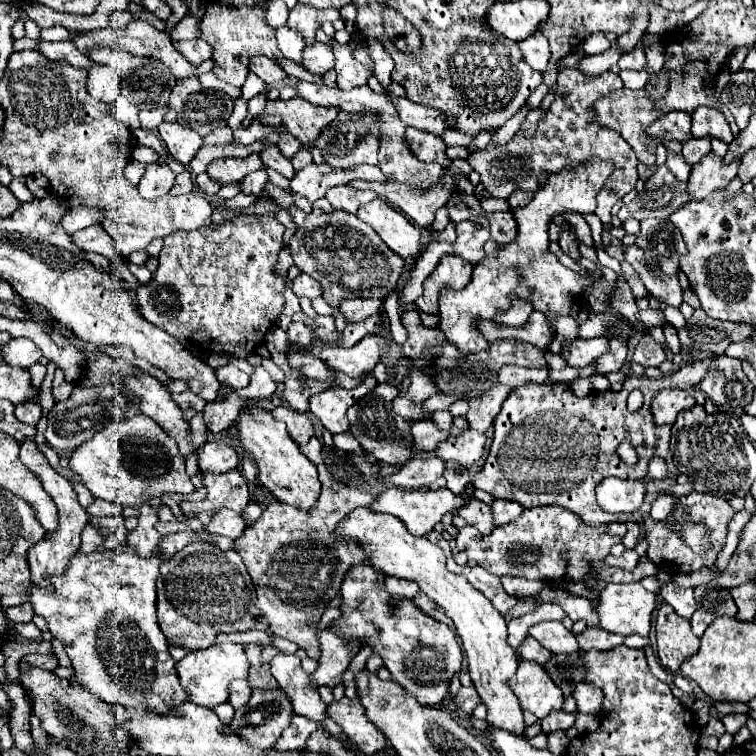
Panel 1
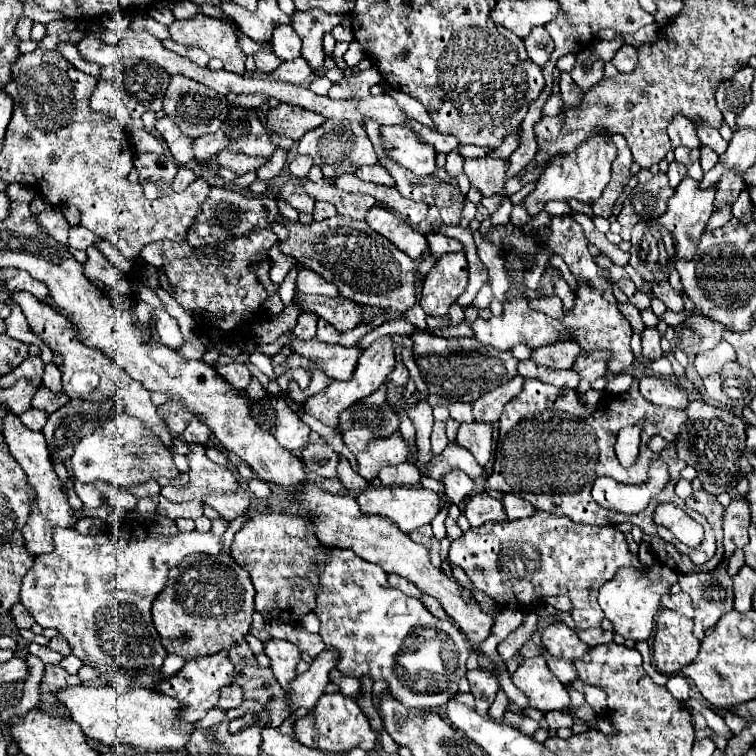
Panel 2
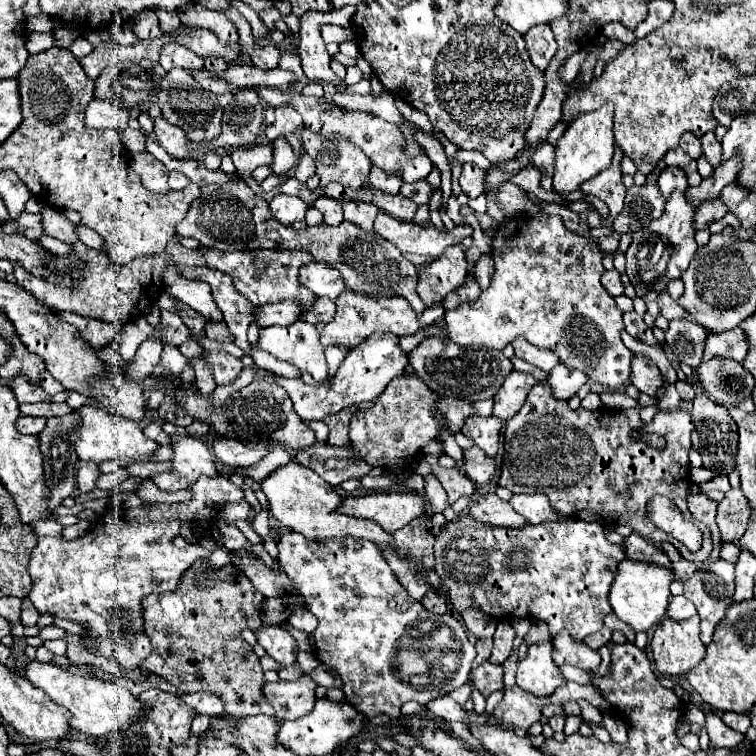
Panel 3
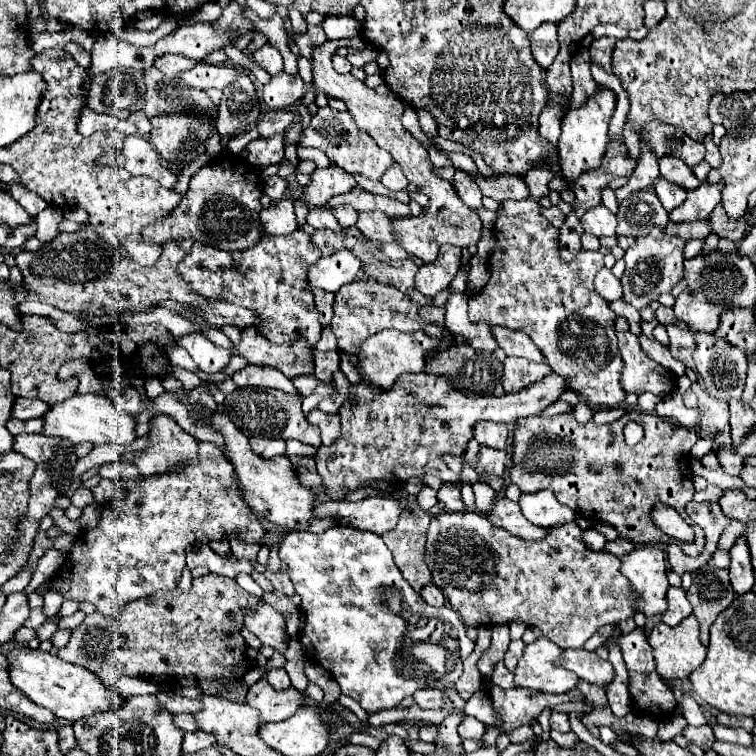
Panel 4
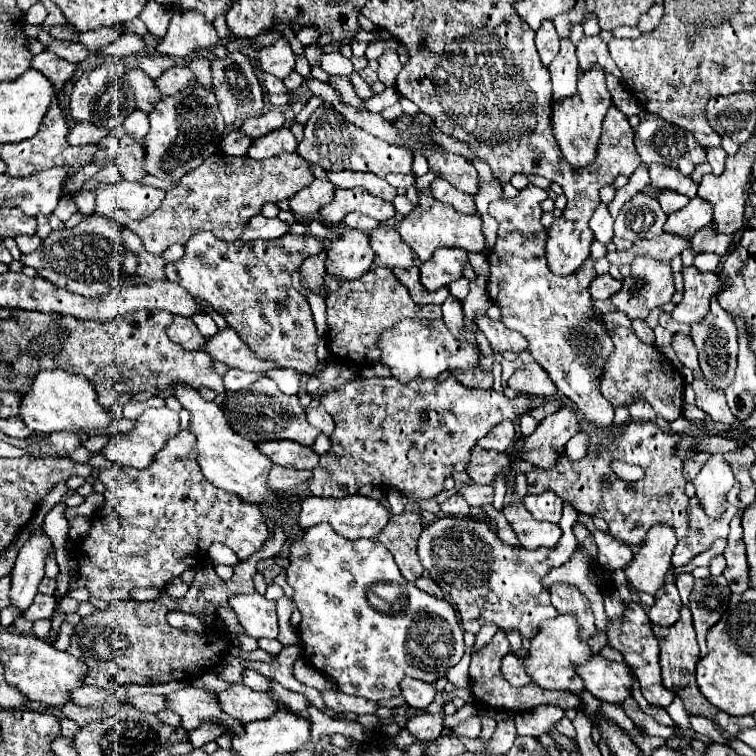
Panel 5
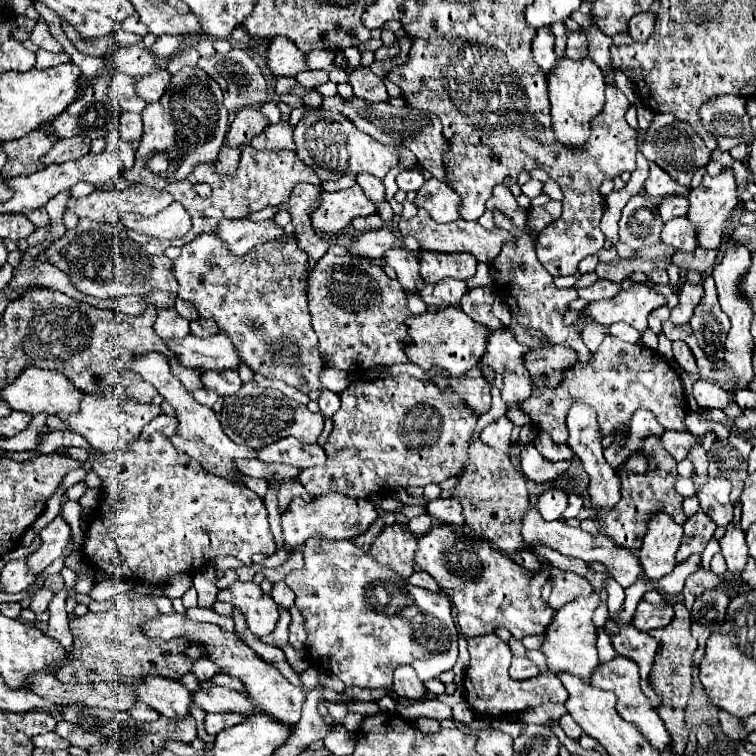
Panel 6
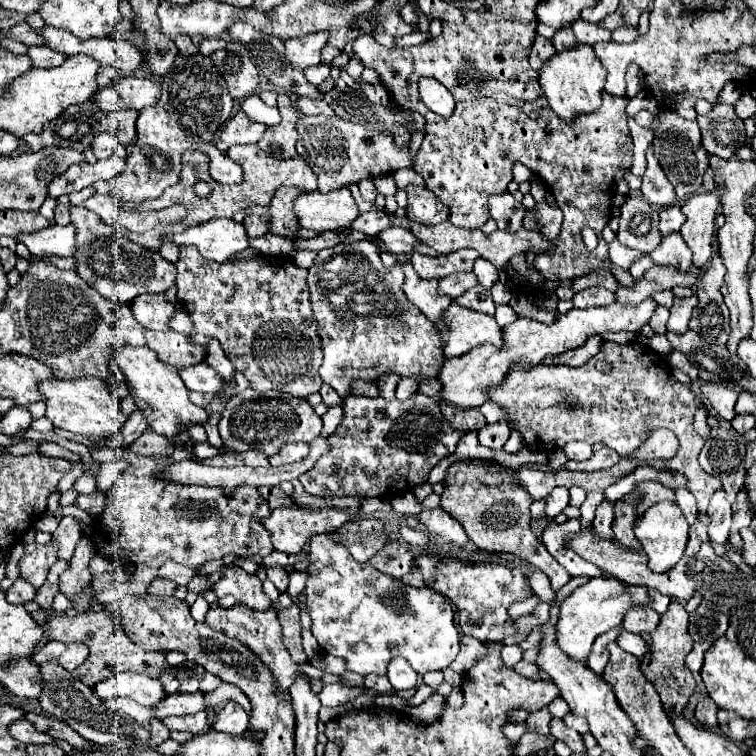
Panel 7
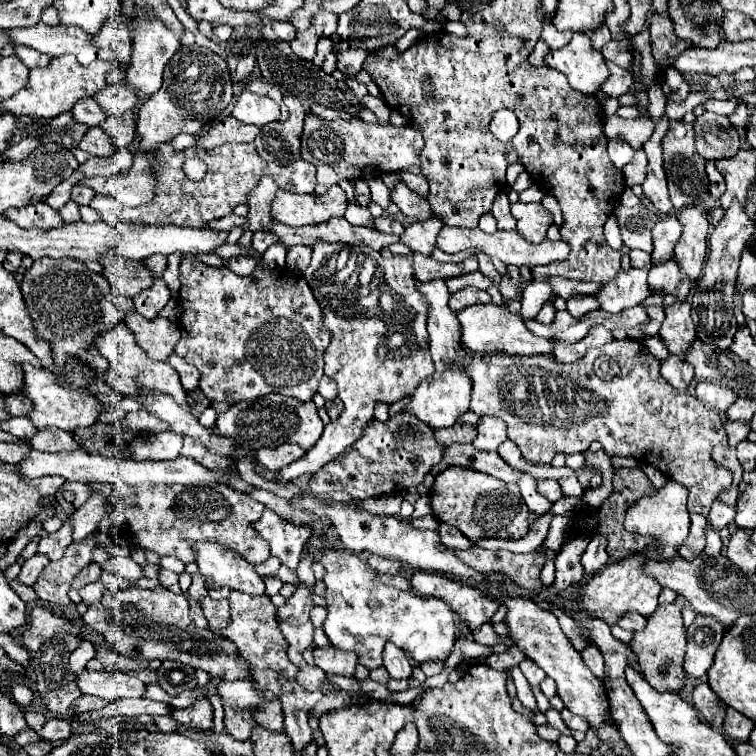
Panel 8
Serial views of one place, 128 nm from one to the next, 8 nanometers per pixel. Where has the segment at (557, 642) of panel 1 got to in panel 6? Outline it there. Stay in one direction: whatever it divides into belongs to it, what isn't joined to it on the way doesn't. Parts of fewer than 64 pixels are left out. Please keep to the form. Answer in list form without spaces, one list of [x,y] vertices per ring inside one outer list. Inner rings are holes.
[[[616,656],[612,658],[610,662],[606,662],[604,666],[598,666],[590,678],[590,682],[594,682],[594,686],[602,688],[602,690],[612,690],[616,696],[618,696],[618,702],[616,702],[616,710],[618,714],[628,720],[628,722],[634,722],[640,732],[652,742],[652,746],[660,752],[666,752],[670,750],[670,736],[668,736],[668,730],[664,726],[664,722],[660,720],[656,708],[652,708],[652,702],[644,696],[642,688],[640,688],[640,674],[638,674],[638,668],[636,668],[636,662],[634,660],[628,660],[624,656]]]

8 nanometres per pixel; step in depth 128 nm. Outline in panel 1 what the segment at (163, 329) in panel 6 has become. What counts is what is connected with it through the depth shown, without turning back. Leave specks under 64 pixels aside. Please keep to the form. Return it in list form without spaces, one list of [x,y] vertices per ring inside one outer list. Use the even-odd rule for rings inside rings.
[[[226,364],[226,366],[220,366],[216,368],[216,374],[220,378],[220,382],[224,382],[228,386],[228,390],[238,390],[238,388],[244,388],[248,382],[250,382],[250,376],[242,370],[238,370],[236,366],[232,364]]]

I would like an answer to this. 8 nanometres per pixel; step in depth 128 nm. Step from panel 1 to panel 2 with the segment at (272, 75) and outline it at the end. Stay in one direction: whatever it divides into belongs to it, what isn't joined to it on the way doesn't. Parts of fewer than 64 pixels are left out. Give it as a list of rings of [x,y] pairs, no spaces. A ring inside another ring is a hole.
[[[256,52],[254,60],[256,60],[256,68],[260,72],[272,72],[282,64],[282,60],[274,52]]]

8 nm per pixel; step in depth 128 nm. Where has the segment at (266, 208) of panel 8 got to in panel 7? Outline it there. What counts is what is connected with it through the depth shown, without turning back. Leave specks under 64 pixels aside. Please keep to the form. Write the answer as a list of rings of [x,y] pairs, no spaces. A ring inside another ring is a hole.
[[[278,188],[272,196],[270,202],[270,234],[278,234],[278,236],[286,236],[286,238],[294,238],[296,230],[298,230],[298,222],[296,222],[296,214],[292,210],[292,202],[294,198],[302,194],[300,188]]]

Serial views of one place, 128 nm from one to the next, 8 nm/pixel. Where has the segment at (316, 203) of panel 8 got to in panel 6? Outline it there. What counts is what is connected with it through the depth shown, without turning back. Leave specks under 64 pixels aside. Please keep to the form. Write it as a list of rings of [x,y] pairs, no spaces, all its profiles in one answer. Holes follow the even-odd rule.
[[[360,186],[338,192],[322,192],[318,208],[312,210],[312,226],[324,234],[338,234],[358,216],[374,214],[374,202],[368,200]]]

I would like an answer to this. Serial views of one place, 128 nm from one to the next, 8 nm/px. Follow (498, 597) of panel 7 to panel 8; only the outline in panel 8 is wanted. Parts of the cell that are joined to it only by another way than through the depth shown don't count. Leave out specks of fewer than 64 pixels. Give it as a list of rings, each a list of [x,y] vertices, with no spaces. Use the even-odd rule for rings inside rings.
[[[414,572],[410,584],[412,584],[412,590],[420,596],[434,596],[434,598],[444,600],[472,628],[478,628],[484,622],[490,622],[490,618],[496,614],[500,606],[494,598],[484,596],[470,582],[452,580],[440,574],[432,574],[432,572],[430,574]]]

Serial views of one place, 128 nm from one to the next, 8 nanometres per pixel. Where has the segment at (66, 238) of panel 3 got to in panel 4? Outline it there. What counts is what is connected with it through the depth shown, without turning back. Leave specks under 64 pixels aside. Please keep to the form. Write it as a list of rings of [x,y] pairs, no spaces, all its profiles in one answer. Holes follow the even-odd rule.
[[[48,206],[36,218],[36,238],[40,242],[50,242],[58,234],[58,222],[62,220],[62,210]]]

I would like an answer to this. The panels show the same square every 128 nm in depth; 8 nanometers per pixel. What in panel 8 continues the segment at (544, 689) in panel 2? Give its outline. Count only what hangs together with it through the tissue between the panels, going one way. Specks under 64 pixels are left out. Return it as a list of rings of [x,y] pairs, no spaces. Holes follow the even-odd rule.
[[[636,552],[636,556],[628,556],[620,562],[614,562],[594,574],[580,590],[580,600],[590,616],[606,620],[610,626],[616,624],[616,618],[628,610],[636,610],[642,616],[650,616],[658,606],[658,594],[662,586],[656,582],[654,576],[644,572],[644,564],[650,560],[644,552]]]

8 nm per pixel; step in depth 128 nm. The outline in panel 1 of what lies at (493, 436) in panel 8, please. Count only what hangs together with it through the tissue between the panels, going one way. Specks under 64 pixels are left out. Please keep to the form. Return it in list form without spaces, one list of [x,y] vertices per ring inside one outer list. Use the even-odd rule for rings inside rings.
[[[468,428],[460,432],[456,438],[450,436],[448,440],[444,440],[438,446],[438,456],[444,460],[456,460],[466,468],[474,468],[482,460],[484,444],[486,444],[486,434]]]

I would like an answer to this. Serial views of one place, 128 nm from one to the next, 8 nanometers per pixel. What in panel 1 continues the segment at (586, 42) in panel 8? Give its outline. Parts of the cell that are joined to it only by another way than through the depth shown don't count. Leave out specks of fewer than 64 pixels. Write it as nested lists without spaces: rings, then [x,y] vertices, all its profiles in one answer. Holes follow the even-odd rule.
[[[588,160],[580,168],[564,168],[556,176],[550,176],[546,186],[536,192],[530,204],[516,208],[512,214],[518,224],[518,236],[506,246],[496,246],[498,258],[482,258],[472,274],[470,284],[464,290],[452,292],[444,290],[440,296],[440,324],[438,328],[446,334],[446,340],[454,344],[460,352],[480,352],[488,348],[488,342],[476,330],[478,318],[494,316],[496,308],[508,308],[512,298],[522,298],[534,304],[536,310],[548,314],[568,314],[572,304],[578,302],[584,288],[592,284],[588,276],[576,274],[564,268],[558,258],[548,250],[548,224],[554,214],[564,210],[574,212],[594,212],[596,196],[604,182],[612,176],[612,164],[608,160]]]

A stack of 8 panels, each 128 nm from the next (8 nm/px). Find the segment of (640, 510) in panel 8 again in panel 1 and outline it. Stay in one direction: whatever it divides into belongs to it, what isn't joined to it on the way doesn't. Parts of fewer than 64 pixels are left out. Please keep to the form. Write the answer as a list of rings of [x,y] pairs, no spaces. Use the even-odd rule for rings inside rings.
[[[608,584],[600,592],[600,604],[596,608],[600,626],[608,632],[630,636],[638,634],[648,638],[650,618],[656,608],[656,596],[642,584]]]

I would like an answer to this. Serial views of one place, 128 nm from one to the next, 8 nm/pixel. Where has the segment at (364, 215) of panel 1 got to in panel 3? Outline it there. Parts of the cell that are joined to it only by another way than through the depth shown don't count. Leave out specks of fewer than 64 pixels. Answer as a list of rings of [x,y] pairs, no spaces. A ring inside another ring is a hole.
[[[384,212],[376,216],[374,228],[384,240],[392,242],[400,252],[414,252],[430,258],[438,258],[446,246],[458,244],[462,240],[462,232],[456,232],[456,228],[438,230],[432,224],[422,226],[418,222],[396,220]]]

